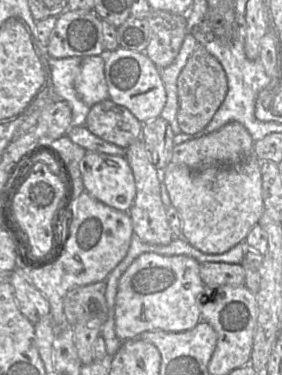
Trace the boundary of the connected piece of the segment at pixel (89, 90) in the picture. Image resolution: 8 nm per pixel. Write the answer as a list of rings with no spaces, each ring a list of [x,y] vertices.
[[[101,56],[83,58],[74,88],[78,97],[89,108],[108,99],[105,59]]]

